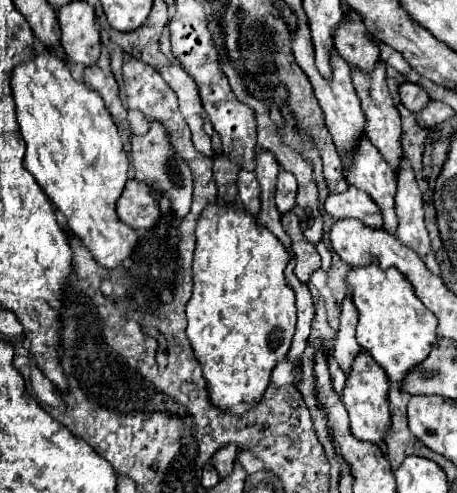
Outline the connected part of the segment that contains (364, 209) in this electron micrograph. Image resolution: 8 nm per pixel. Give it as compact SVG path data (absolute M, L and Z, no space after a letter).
M350 186L346 192L328 194L324 210L332 218L358 218L366 226L382 226L380 208L366 196L366 192Z

